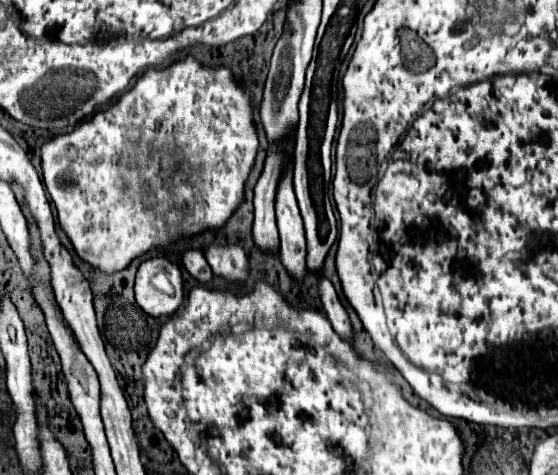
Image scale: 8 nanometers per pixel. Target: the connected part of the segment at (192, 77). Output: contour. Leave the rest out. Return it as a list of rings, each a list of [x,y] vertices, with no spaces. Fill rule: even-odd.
[[[186,58],[182,62],[172,64],[170,68],[164,68],[164,70],[148,70],[136,82],[136,86],[132,90],[128,90],[128,92],[124,92],[120,96],[120,100],[114,106],[110,106],[104,112],[98,112],[92,120],[80,124],[72,132],[62,134],[62,136],[56,136],[48,144],[44,144],[42,146],[42,170],[44,170],[44,184],[46,184],[50,196],[52,196],[54,204],[56,204],[56,210],[58,210],[60,226],[68,234],[68,238],[70,238],[76,254],[84,262],[92,264],[94,268],[100,268],[100,270],[112,274],[116,270],[126,268],[132,258],[144,254],[146,250],[157,246],[165,246],[166,224],[168,224],[168,234],[172,238],[174,238],[174,234],[178,236],[178,232],[182,232],[182,230],[186,234],[190,232],[191,236],[203,233],[205,230],[219,230],[220,226],[228,220],[228,216],[242,202],[244,182],[246,182],[248,172],[250,172],[250,168],[254,164],[256,148],[258,148],[258,138],[256,138],[256,128],[254,128],[254,122],[252,122],[252,106],[250,106],[248,96],[242,92],[242,88],[232,80],[232,72],[228,68],[216,68],[216,70],[204,68],[194,58]]]

